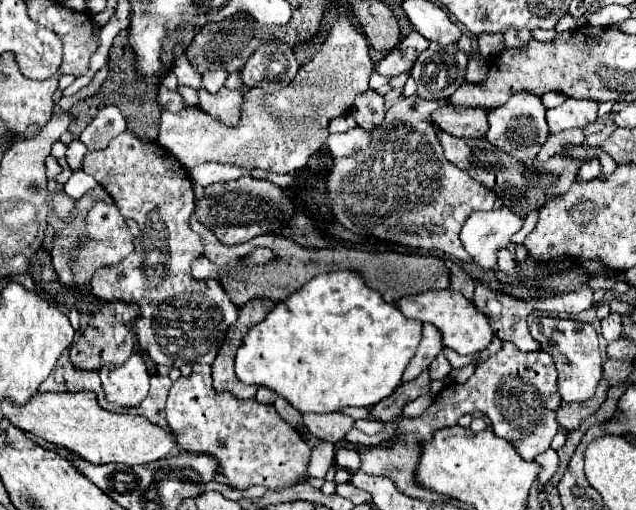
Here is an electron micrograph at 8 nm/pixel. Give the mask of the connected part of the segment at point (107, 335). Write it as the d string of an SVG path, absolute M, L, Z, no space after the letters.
M107 302L101 306L101 310L97 310L91 320L87 330L81 332L79 342L75 342L75 346L69 348L69 360L75 368L79 370L101 370L101 366L121 366L129 354L135 350L135 338L127 336L125 340L117 340L115 338L115 326L117 322L121 322L123 316L123 302Z

